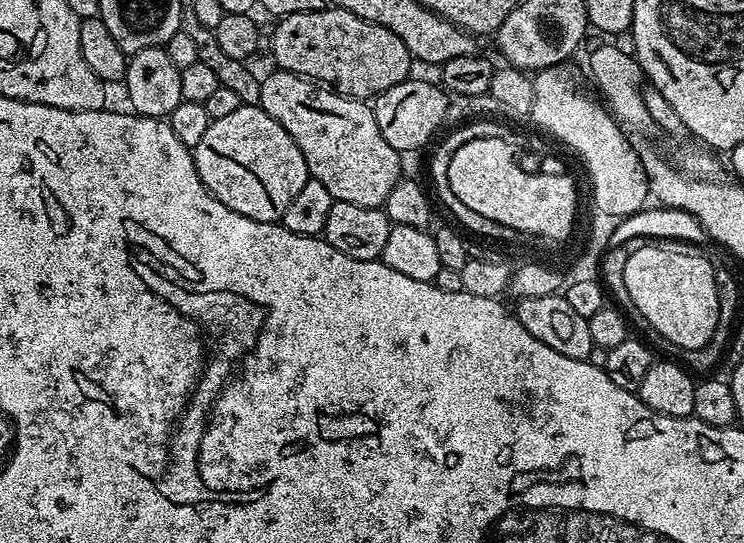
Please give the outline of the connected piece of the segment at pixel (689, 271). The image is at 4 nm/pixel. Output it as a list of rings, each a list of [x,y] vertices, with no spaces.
[[[644,242],[630,259],[626,261],[625,282],[629,290],[631,307],[661,336],[669,340],[674,347],[684,352],[692,352],[696,348],[706,346],[718,326],[720,303],[718,302],[718,286],[716,285],[716,268],[704,256],[695,256],[692,252],[679,252],[679,247],[665,246],[660,242]]]

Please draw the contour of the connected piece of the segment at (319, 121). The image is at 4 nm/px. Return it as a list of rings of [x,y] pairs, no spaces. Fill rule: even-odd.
[[[272,70],[272,73],[270,73],[268,77],[265,75],[260,81],[260,103],[258,106],[263,112],[270,114],[270,118],[274,118],[274,122],[278,122],[282,125],[286,130],[286,134],[290,134],[294,138],[298,150],[302,150],[302,158],[306,158],[309,177],[318,182],[322,182],[322,186],[326,186],[326,190],[330,190],[333,200],[354,202],[354,206],[379,208],[383,205],[384,199],[394,190],[394,186],[402,179],[402,172],[400,172],[401,153],[396,152],[394,146],[390,146],[390,142],[386,142],[386,138],[382,138],[382,130],[378,130],[375,111],[373,111],[365,101],[354,100],[351,96],[341,96],[339,92],[327,86],[321,86],[319,83],[313,82],[305,77],[295,76],[293,72]]]

